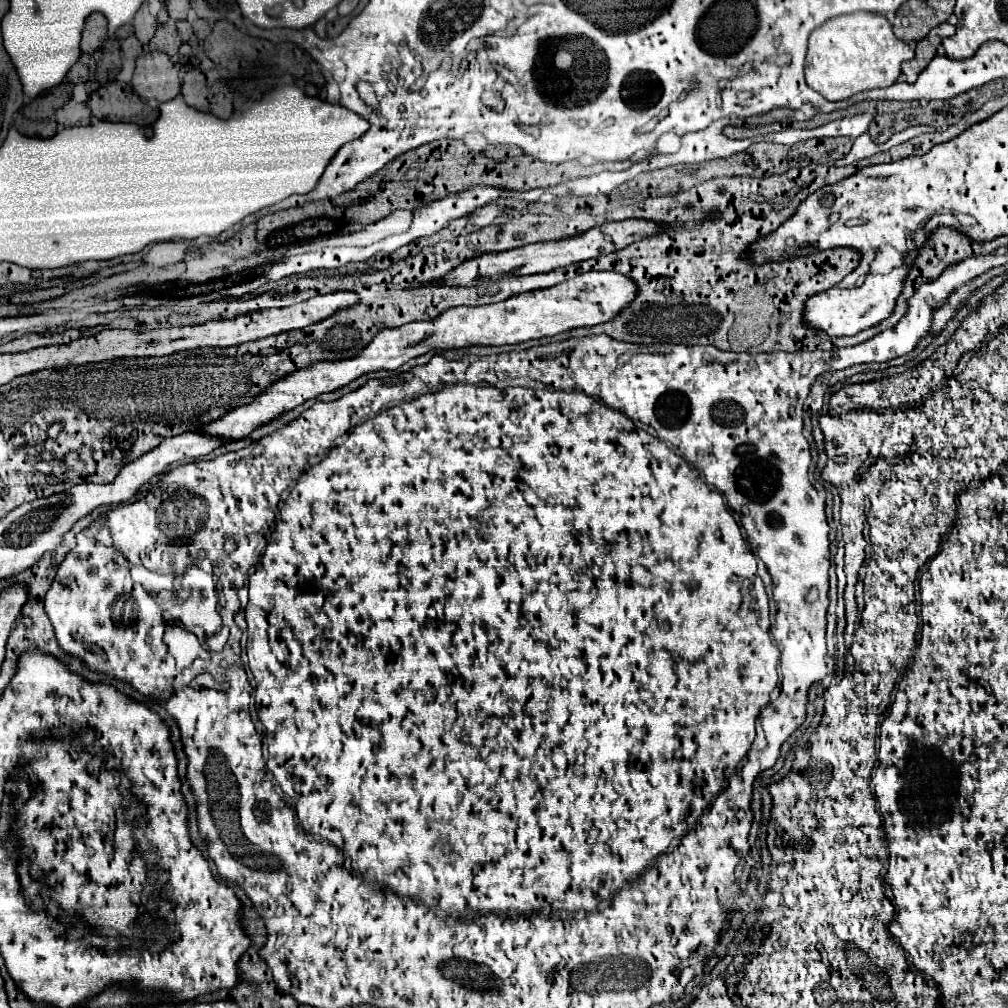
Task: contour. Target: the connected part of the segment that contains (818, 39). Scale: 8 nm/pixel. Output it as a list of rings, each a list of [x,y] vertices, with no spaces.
[[[857,11],[829,19],[811,33],[805,77],[807,85],[825,99],[843,101],[861,91],[893,85],[901,75],[901,63],[913,57],[913,47],[893,35],[887,17],[869,11]]]

